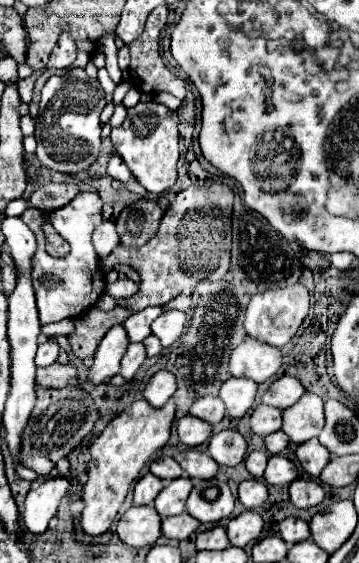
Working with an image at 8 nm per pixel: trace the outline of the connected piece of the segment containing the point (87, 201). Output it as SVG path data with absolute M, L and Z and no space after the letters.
M80 192L70 204L54 212L54 228L60 232L60 236L70 244L70 254L66 258L52 258L44 250L44 232L42 232L42 212L34 208L26 208L20 216L30 230L38 238L38 252L34 256L34 272L32 272L32 284L36 290L36 302L40 310L40 322L52 324L64 318L76 318L88 308L96 304L96 300L104 294L104 278L98 272L98 254L92 246L92 232L102 222L102 200L96 192Z

